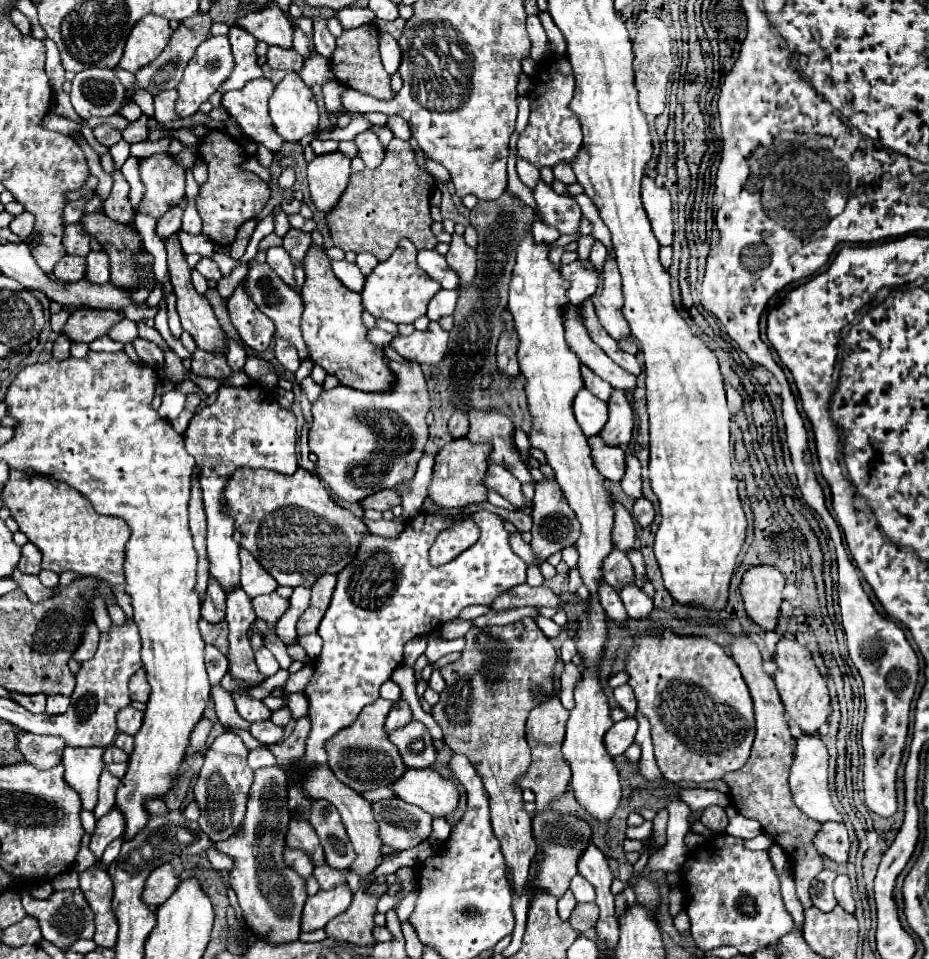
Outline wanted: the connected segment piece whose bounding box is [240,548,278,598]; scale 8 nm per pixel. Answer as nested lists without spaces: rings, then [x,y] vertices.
[[[240,548],[240,562],[242,562],[242,576],[240,576],[242,590],[250,598],[256,598],[262,594],[272,594],[278,588],[278,582],[272,576],[268,576],[268,572],[264,572],[264,568],[244,548]]]

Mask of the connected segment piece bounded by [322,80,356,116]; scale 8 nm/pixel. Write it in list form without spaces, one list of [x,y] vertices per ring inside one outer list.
[[[328,80],[322,88],[324,88],[324,102],[326,102],[326,106],[328,106],[328,110],[330,110],[330,112],[342,110],[342,112],[344,112],[344,114],[348,114],[348,116],[356,116],[356,114],[346,112],[346,110],[344,110],[344,106],[342,106],[342,102],[340,102],[340,94],[342,94],[342,90],[344,90],[344,86],[342,86],[340,82]]]

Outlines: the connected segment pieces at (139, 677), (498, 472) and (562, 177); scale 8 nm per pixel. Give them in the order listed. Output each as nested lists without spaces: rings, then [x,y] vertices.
[[[140,670],[130,680],[130,698],[136,702],[146,702],[150,698],[150,684],[146,680],[146,672]]]
[[[490,464],[486,472],[486,488],[496,488],[500,496],[504,496],[510,504],[516,504],[516,508],[532,510],[532,500],[526,500],[526,496],[520,490],[520,482],[498,464]]]
[[[558,164],[554,168],[554,176],[556,176],[556,180],[564,182],[566,186],[570,186],[570,184],[576,182],[576,176],[574,176],[574,172],[572,172],[572,168],[568,164]]]

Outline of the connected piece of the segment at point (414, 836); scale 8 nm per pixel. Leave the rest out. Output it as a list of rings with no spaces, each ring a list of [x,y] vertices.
[[[400,798],[376,802],[372,808],[380,824],[380,840],[394,850],[414,848],[432,832],[432,816]]]

